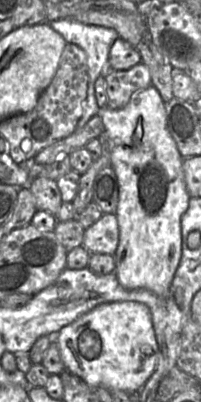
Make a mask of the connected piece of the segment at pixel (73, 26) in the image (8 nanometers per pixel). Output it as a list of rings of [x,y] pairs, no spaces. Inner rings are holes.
[[[71,17],[45,22],[67,43],[76,44],[85,52],[88,67],[87,114],[88,117],[98,115],[100,107],[95,97],[95,82],[110,70],[109,53],[111,46],[119,38],[117,31],[103,26],[84,24]]]

